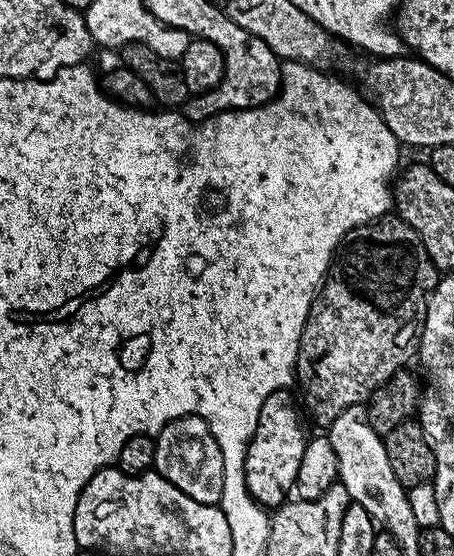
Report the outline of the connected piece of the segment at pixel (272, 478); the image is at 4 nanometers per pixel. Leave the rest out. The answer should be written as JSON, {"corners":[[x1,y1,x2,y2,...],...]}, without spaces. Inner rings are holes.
{"corners":[[291,391,270,394,270,398,262,402,262,410,258,414,258,426,248,444,244,463,246,486,252,497,268,510,279,508,289,499,290,493,296,487,298,465,302,463,306,443,304,428,300,425,299,411,301,412,301,409,298,407,297,397]]}

